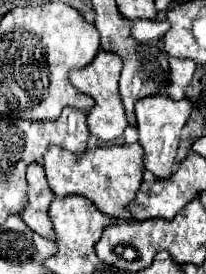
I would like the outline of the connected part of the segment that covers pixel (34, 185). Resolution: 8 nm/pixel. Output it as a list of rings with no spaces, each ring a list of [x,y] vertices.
[[[29,164],[27,166],[27,204],[23,212],[19,214],[23,222],[43,238],[53,240],[55,234],[51,230],[51,220],[47,218],[47,206],[55,198],[51,194],[51,188],[47,186],[47,178],[43,174],[41,164]]]

